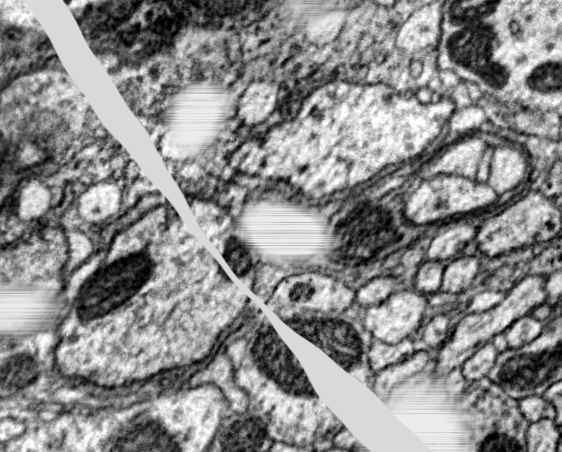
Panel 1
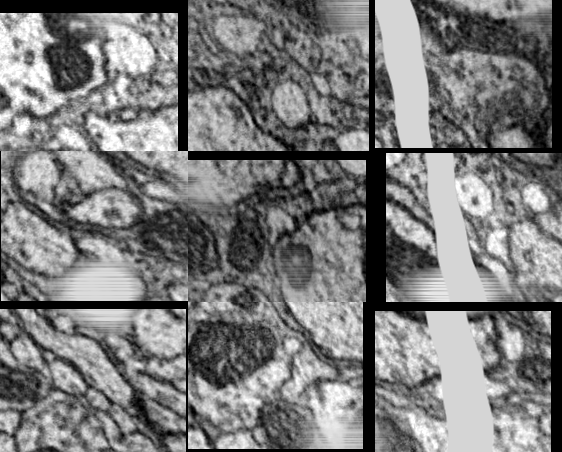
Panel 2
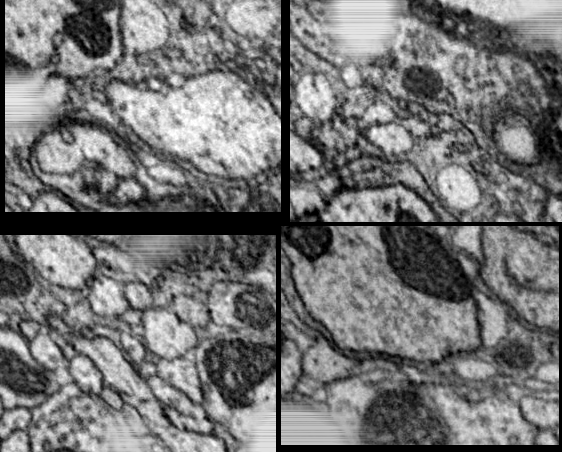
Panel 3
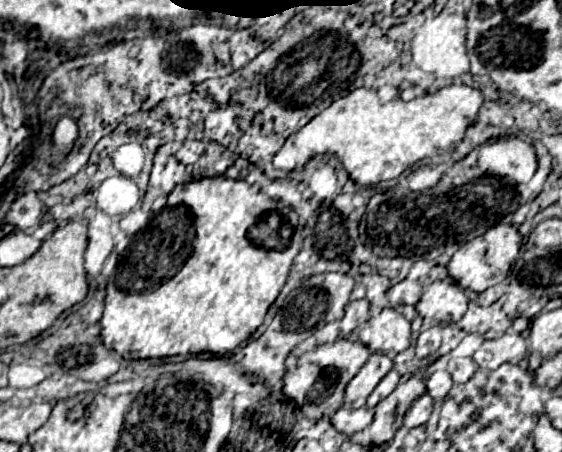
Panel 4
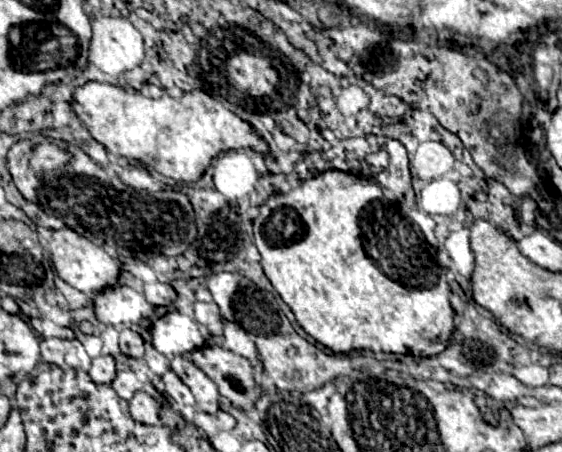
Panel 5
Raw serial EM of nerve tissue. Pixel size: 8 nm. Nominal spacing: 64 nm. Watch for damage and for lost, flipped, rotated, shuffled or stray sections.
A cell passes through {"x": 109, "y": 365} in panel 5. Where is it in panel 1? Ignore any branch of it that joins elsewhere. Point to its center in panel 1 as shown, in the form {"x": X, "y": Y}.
{"x": 478, "y": 365}

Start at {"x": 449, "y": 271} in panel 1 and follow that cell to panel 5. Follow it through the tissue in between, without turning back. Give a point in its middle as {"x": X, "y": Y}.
{"x": 116, "y": 305}

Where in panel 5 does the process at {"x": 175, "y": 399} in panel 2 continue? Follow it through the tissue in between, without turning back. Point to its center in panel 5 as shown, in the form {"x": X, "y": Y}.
{"x": 176, "y": 390}

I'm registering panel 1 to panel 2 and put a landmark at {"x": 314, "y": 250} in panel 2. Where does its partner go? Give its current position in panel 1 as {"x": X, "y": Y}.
{"x": 222, "y": 237}

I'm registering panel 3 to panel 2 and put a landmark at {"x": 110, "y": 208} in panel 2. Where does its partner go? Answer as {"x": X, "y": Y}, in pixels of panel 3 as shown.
{"x": 130, "y": 191}

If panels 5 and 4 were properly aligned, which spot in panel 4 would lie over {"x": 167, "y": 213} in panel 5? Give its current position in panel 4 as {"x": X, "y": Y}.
{"x": 394, "y": 213}

